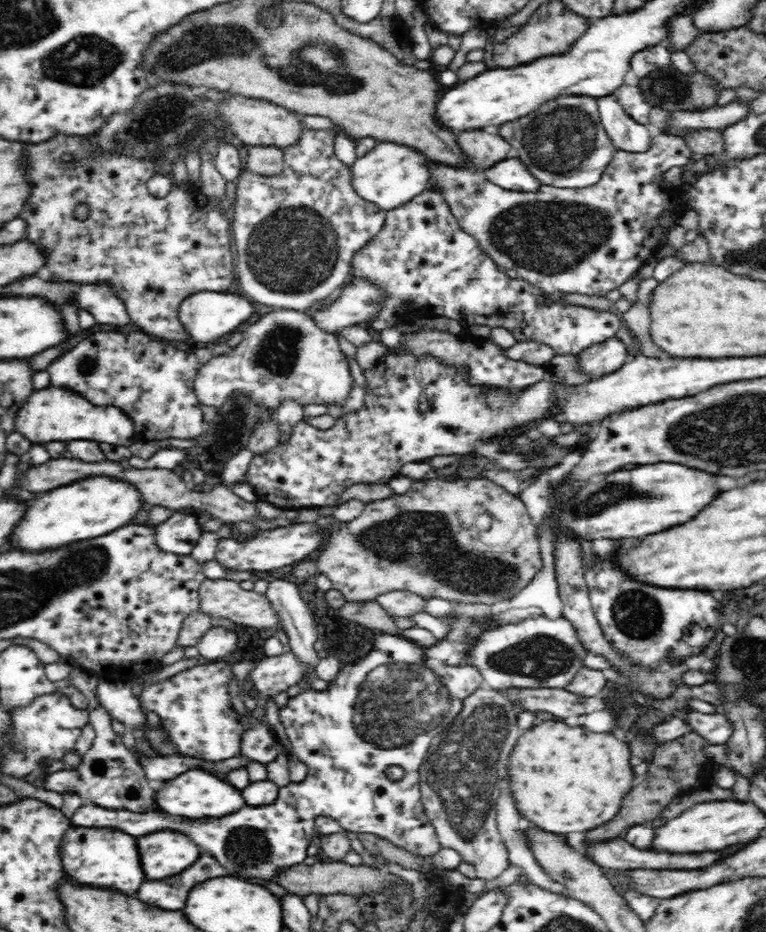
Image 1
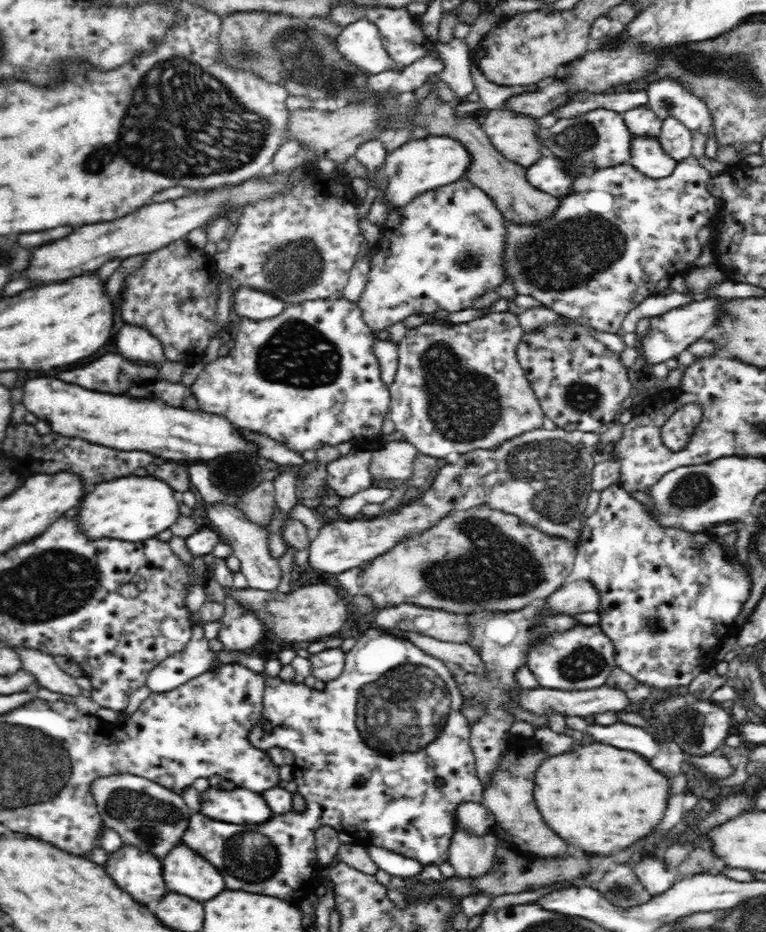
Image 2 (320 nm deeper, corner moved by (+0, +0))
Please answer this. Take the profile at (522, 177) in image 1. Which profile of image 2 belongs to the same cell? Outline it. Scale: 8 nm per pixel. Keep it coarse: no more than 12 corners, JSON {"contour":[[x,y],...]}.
{"contour":[[544,156],[527,170],[538,191],[561,199],[578,175],[556,156]]}

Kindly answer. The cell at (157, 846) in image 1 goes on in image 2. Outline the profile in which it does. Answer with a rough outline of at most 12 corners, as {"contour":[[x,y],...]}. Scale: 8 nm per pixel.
{"contour":[[186,844],[161,861],[166,888],[206,902],[226,889]]}

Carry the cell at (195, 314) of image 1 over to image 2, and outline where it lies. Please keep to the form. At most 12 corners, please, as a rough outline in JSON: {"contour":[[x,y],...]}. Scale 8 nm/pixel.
{"contour":[[242,286],[234,312],[252,322],[278,316],[288,303],[268,292]]}

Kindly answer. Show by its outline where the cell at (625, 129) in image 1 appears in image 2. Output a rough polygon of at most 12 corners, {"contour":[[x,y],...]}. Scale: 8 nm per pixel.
{"contour":[[634,135],[629,164],[644,175],[669,177],[677,162],[659,139]]}

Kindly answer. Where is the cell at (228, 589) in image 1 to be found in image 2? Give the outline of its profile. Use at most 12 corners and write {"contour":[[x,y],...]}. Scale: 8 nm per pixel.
{"contour":[[328,584],[224,588],[291,643],[338,633],[351,607]]}

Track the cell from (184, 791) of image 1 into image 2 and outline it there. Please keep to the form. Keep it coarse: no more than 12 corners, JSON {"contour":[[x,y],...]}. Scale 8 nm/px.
{"contour":[[209,788],[202,815],[259,825],[274,816],[261,794]]}

